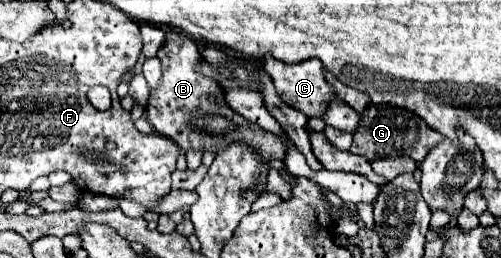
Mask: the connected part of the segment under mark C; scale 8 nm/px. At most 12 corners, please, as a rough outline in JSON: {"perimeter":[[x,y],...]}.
{"perimeter":[[270,54],[264,70],[282,102],[320,116],[334,90],[318,58],[286,66]]}

